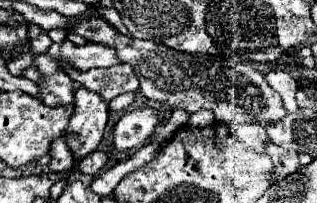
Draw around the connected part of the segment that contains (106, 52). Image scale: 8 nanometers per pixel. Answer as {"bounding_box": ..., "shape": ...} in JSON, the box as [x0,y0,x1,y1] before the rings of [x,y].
{"bounding_box":[48,39,120,71],"shape":[[[64,39],[60,43],[52,43],[48,49],[48,55],[52,59],[68,59],[78,71],[88,71],[92,67],[112,67],[118,65],[120,59],[112,47],[100,45],[100,43],[86,43],[82,47],[74,45],[72,41]]]}

